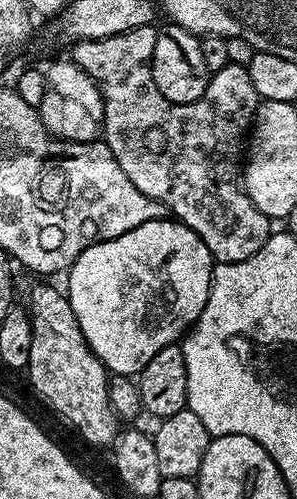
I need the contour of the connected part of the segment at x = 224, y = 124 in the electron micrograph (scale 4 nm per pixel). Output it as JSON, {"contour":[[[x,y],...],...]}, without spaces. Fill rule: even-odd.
{"contour":[[[147,25],[122,35],[97,41],[76,41],[73,44],[71,60],[92,76],[104,97],[102,140],[110,147],[114,159],[118,159],[118,167],[126,171],[130,183],[134,183],[142,195],[165,205],[175,220],[190,227],[190,231],[194,231],[198,239],[206,243],[209,254],[217,262],[250,259],[250,255],[258,252],[268,241],[274,226],[266,215],[262,215],[262,211],[254,207],[242,184],[242,150],[258,104],[248,67],[229,63],[222,67],[222,71],[209,76],[206,91],[198,100],[175,105],[166,99],[166,95],[162,95],[162,91],[158,91],[154,83],[151,64],[156,35],[157,30]]]}

